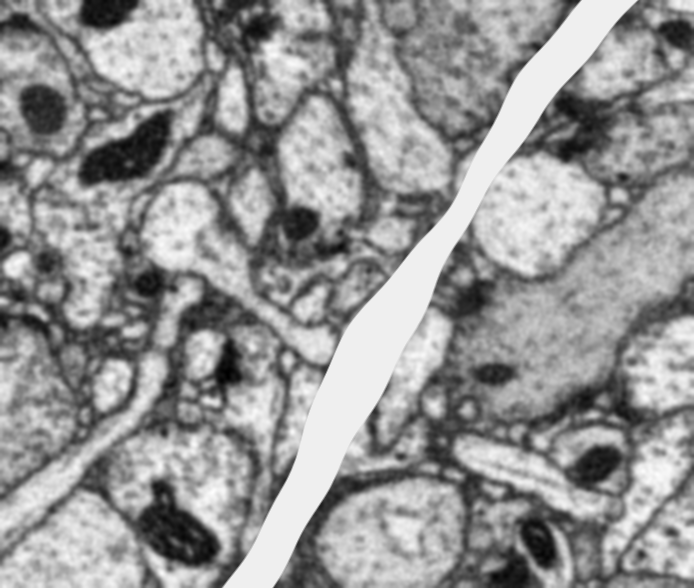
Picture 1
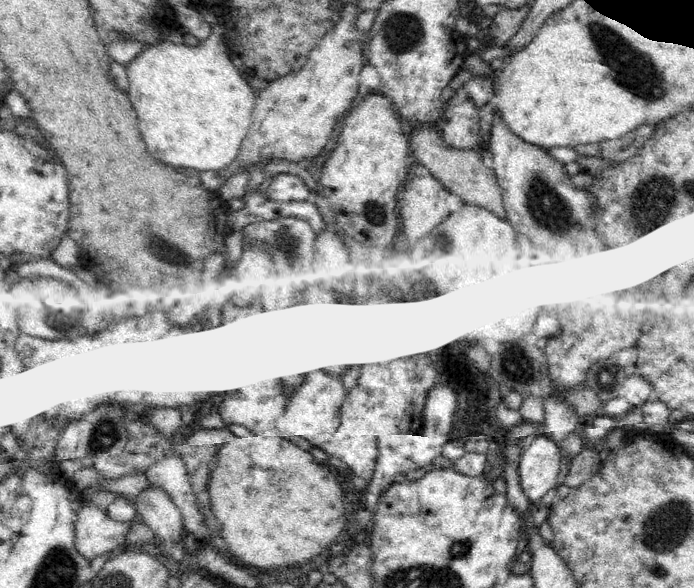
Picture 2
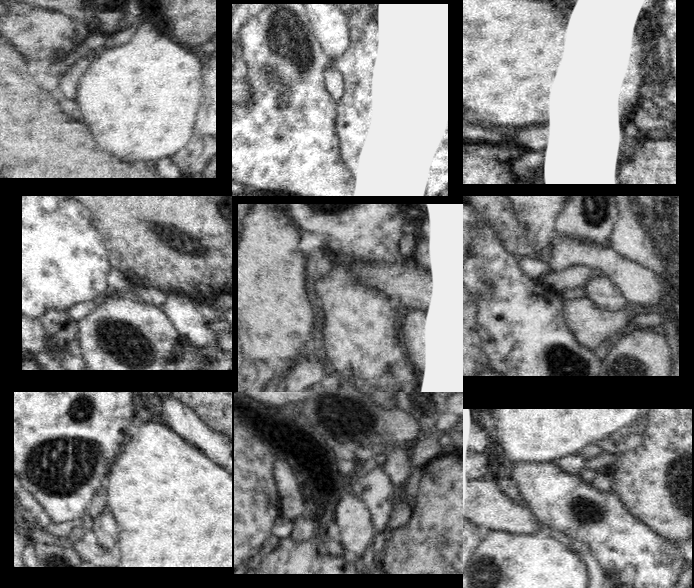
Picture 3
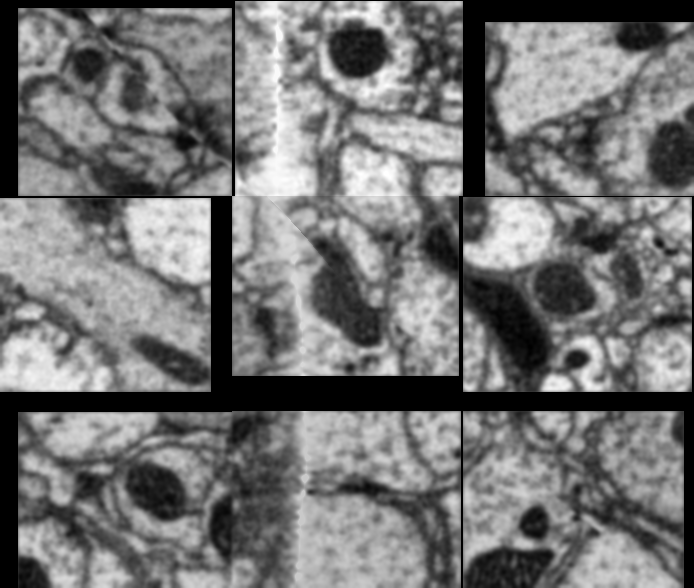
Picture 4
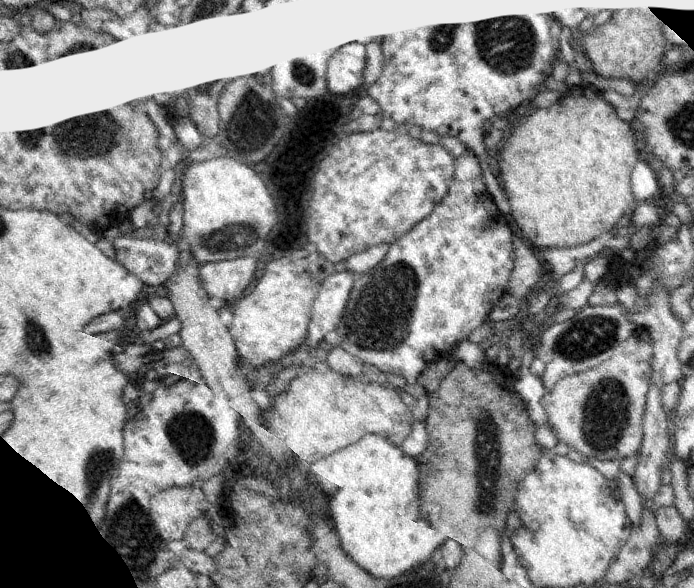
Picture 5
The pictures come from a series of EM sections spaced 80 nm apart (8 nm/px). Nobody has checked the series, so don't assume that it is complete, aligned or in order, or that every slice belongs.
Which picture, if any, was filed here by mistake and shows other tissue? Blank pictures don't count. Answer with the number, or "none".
none

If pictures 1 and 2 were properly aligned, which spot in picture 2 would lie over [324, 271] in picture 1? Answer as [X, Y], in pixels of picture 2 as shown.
[331, 242]

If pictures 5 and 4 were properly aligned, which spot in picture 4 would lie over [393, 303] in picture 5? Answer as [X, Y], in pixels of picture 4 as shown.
[348, 313]

